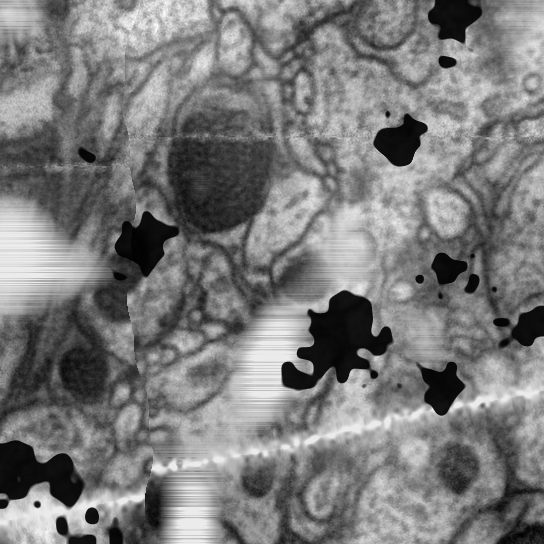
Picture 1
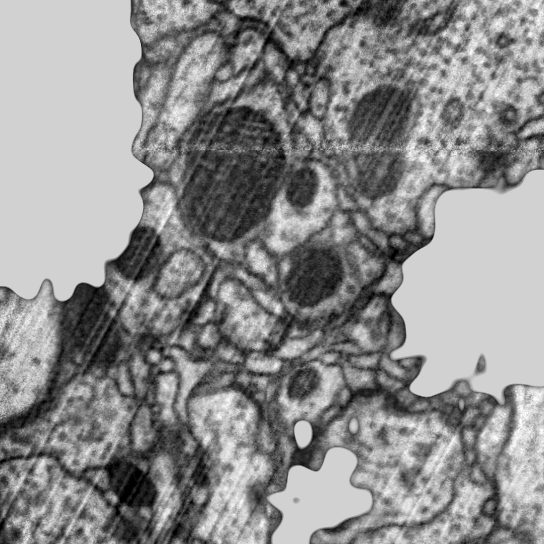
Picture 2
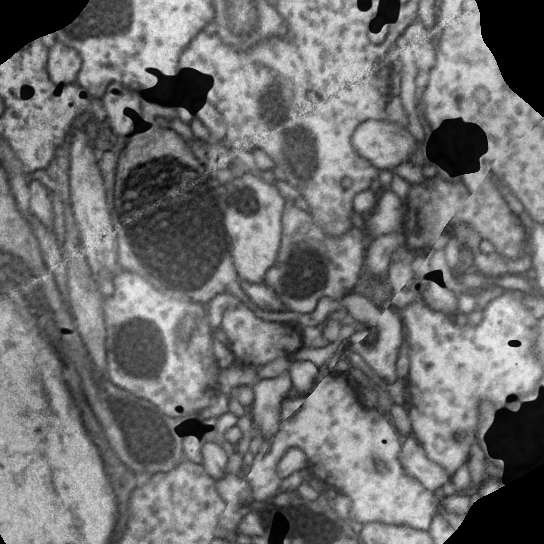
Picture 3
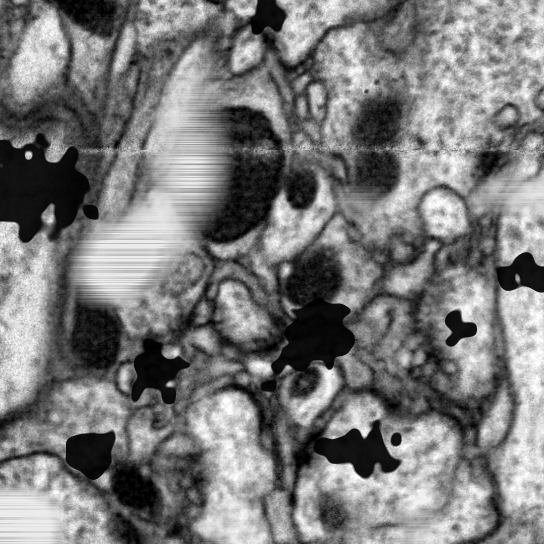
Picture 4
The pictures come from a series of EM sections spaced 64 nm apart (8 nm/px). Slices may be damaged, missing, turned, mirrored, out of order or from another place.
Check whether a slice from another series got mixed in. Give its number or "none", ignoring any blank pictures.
none

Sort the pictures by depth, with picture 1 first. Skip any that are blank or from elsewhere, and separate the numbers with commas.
1, 3, 4, 2

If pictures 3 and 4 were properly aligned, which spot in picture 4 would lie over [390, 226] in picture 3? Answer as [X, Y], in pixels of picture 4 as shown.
[411, 291]

